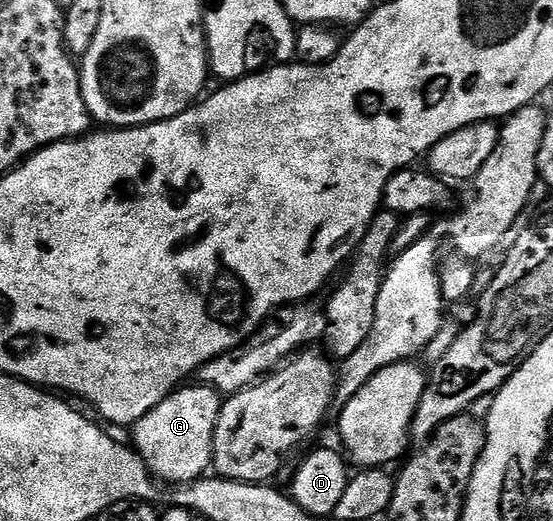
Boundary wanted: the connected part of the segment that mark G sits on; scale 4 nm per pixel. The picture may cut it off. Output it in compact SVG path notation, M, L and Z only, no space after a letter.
M191 383L176 388L133 426L133 447L143 464L156 480L168 480L168 485L171 486L198 480L212 467L213 434L215 423L223 409L224 397L208 384Z

